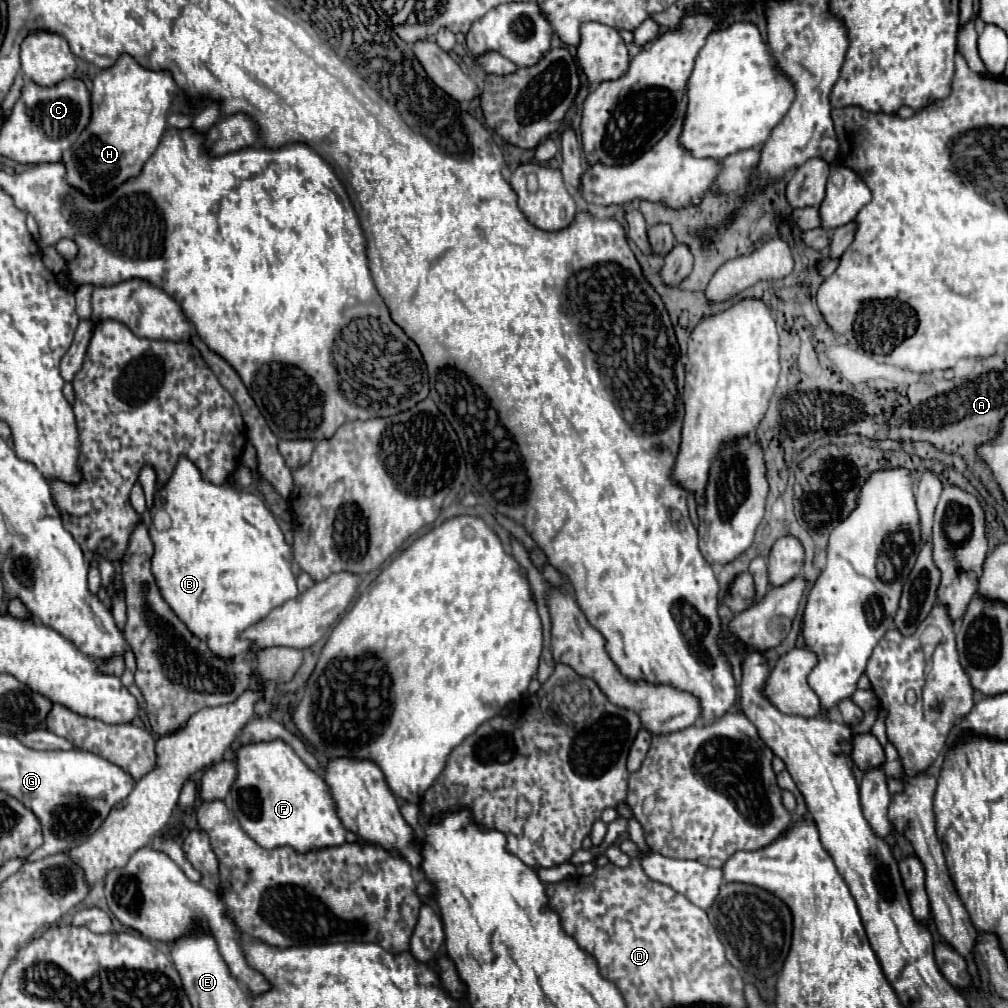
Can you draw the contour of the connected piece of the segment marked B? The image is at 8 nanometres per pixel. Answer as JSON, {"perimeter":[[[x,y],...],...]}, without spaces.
{"perimeter":[[[180,456],[172,476],[158,490],[156,502],[150,510],[156,510],[158,506],[166,506],[166,512],[172,518],[172,526],[164,532],[150,526],[150,538],[154,544],[152,574],[160,594],[176,616],[184,620],[184,624],[188,624],[188,628],[200,636],[216,656],[234,658],[244,654],[250,644],[240,640],[240,634],[268,616],[270,610],[298,596],[296,576],[292,572],[292,550],[284,542],[276,518],[258,494],[236,490],[234,486],[216,486],[204,480],[202,472],[186,456]]]}

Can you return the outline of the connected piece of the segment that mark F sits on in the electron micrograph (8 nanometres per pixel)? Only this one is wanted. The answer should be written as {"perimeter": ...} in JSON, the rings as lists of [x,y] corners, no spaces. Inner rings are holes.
{"perimeter":[[[272,740],[272,742],[248,744],[248,746],[242,746],[236,752],[236,756],[238,756],[238,760],[236,760],[238,778],[228,796],[228,806],[240,820],[240,826],[244,828],[244,832],[248,832],[248,836],[252,836],[262,848],[290,846],[294,852],[306,854],[312,850],[344,844],[346,830],[338,818],[336,804],[334,804],[328,784],[324,782],[324,778],[320,774],[310,770],[286,742]]]}

